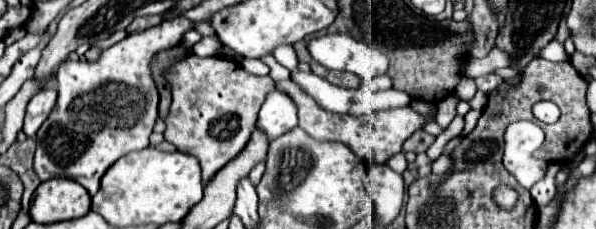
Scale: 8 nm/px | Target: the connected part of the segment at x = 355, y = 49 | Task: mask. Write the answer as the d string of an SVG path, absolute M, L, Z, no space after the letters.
M326 34L308 42L308 50L316 62L330 70L346 70L358 74L364 82L388 68L384 50L376 44L366 44L350 34Z

